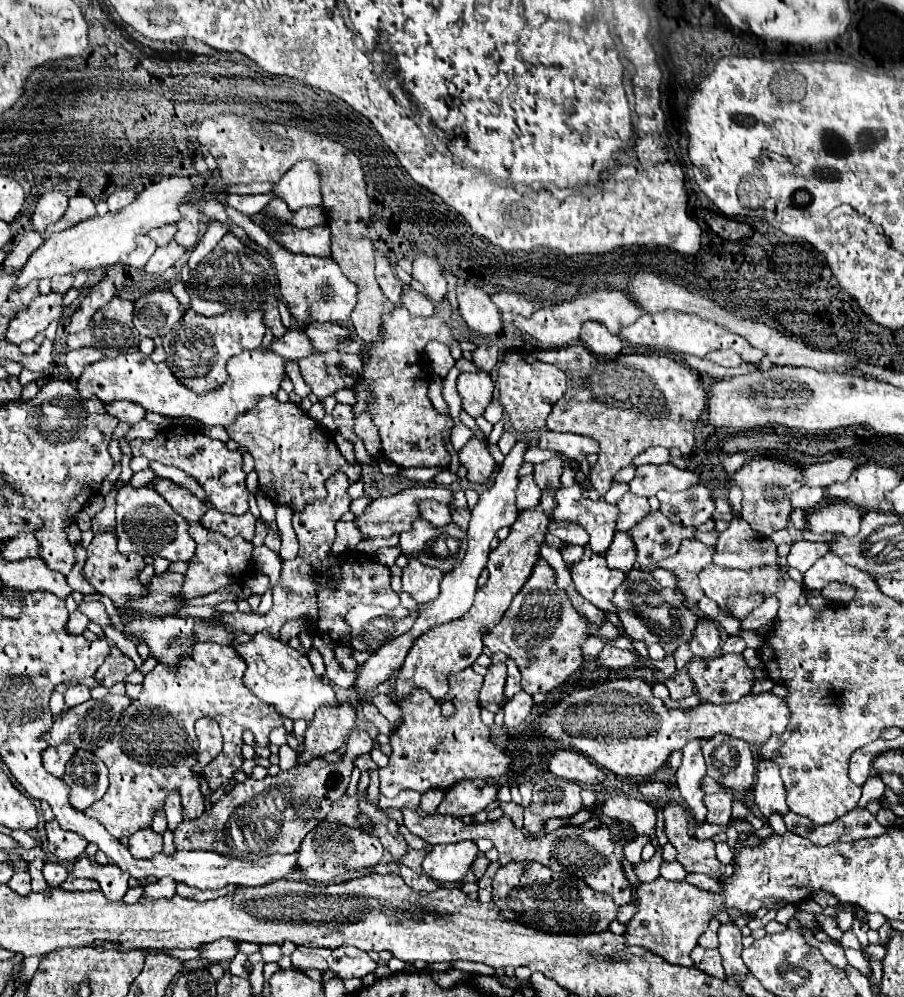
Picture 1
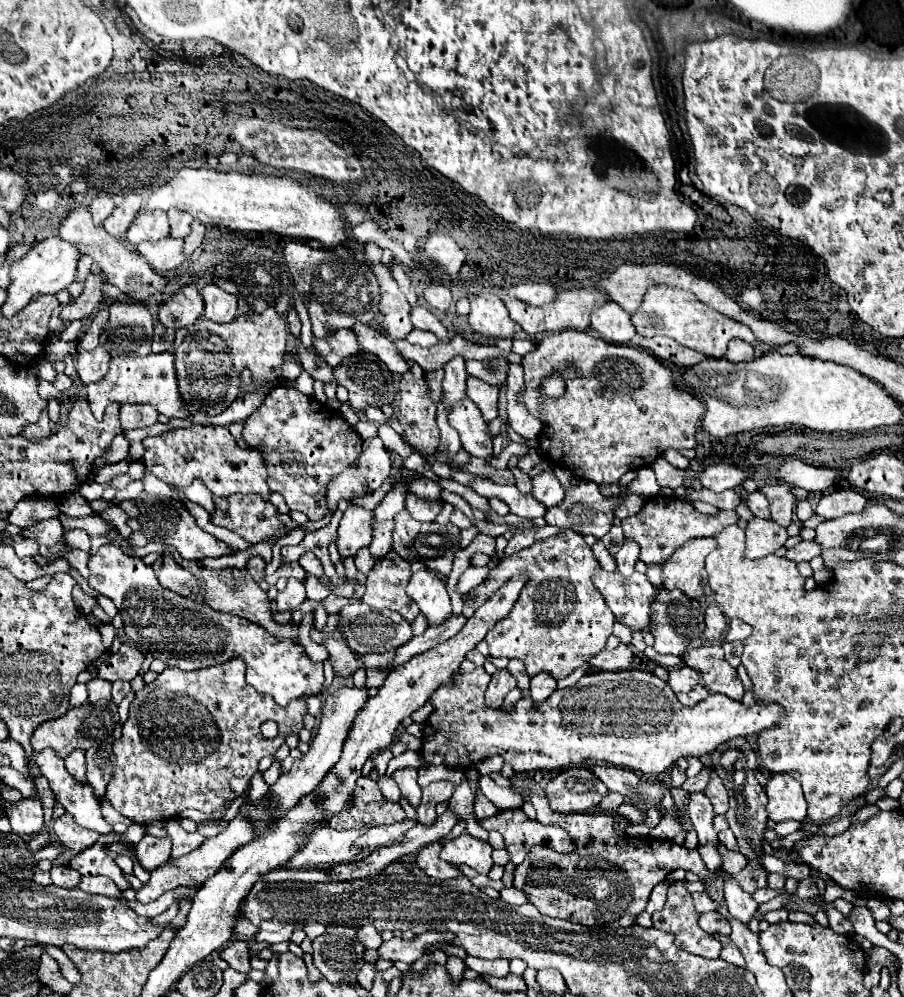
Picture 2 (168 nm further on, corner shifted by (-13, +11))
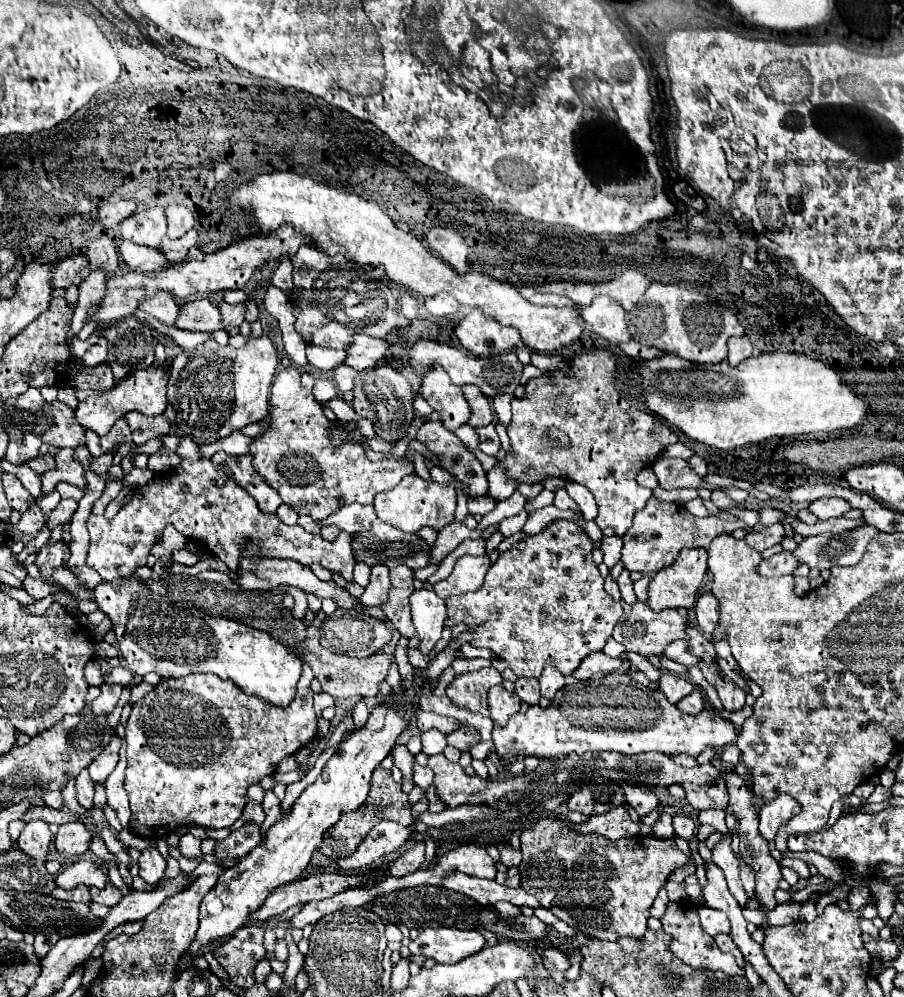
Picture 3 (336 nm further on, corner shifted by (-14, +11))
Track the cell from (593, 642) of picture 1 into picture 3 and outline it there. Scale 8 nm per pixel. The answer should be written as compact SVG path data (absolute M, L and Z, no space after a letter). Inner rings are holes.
M608 638L608 642L606 642L606 646L604 646L602 652L608 654L608 656L612 656L612 658L618 658L618 656L622 656L626 652L626 648L616 642L614 638Z

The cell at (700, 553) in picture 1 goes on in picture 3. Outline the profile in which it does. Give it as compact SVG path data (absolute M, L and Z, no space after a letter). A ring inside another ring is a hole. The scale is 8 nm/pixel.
M684 548L676 562L664 572L654 574L648 586L648 606L654 612L666 608L692 608L702 586L708 552L704 548Z

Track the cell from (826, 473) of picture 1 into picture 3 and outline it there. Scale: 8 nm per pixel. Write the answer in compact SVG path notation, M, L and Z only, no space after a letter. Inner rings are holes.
M712 492L712 500L714 500L714 504L718 506L718 508L722 508L722 510L730 510L730 508L744 508L744 504L736 504L736 502L732 502L724 492Z

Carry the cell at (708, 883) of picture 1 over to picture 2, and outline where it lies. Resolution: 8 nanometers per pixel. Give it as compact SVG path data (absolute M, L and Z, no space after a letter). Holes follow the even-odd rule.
M763 888L763 889L759 889L754 893L753 899L758 903L758 904L762 904L762 903L766 903L768 901L770 901L771 899L775 898L776 896L780 895L780 894L785 894L786 890L785 888L781 889L781 890L772 890L772 889L767 889L767 888Z

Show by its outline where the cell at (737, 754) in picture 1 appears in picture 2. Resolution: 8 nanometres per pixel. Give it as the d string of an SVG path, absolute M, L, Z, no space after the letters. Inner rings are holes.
M717 748L711 754L711 764L717 772L717 776L723 780L725 788L729 790L729 810L727 810L727 820L729 820L729 828L735 832L737 842L741 846L741 854L747 860L759 862L759 848L761 848L761 840L763 840L763 830L767 826L767 794L765 788L759 784L755 772L759 770L759 756L755 750L749 752L741 752L737 748Z

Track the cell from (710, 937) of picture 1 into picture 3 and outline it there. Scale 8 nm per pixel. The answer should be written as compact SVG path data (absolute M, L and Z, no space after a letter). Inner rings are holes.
M700 908L698 910L700 914L700 924L702 924L702 930L710 936L716 936L720 932L724 934L730 934L730 920L728 916L724 916L724 912L720 910L712 910L712 908Z

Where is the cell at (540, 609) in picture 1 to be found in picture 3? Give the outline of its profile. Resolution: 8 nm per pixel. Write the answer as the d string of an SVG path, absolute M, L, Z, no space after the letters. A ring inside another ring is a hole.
M554 520L542 532L516 542L510 550L502 552L490 566L484 584L476 592L450 596L446 600L448 620L446 626L466 624L472 628L472 612L480 612L478 626L470 644L476 648L490 648L496 658L510 664L516 676L540 678L544 666L556 666L564 676L570 676L590 652L600 652L612 636L614 624L622 616L622 606L604 592L604 578L592 560L592 540L572 520Z

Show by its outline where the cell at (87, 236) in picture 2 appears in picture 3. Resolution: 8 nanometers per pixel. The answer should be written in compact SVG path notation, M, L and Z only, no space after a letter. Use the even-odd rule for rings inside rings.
M156 292L156 296L142 300L140 310L152 314L164 326L174 326L176 318L180 314L180 308L172 300L172 296L168 296L168 292Z

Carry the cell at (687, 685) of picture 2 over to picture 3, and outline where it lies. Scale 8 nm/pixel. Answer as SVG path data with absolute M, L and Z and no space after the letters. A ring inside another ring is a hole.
M664 672L662 678L660 678L660 692L664 692L664 696L668 698L668 702L676 704L678 700L682 700L684 696L688 696L694 688L694 684L690 684L686 678L682 676L676 676L676 674L670 674L670 672Z

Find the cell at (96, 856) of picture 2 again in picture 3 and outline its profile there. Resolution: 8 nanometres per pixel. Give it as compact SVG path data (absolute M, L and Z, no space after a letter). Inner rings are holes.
M78 860L78 862L66 866L66 868L56 876L56 880L54 880L54 884L56 884L58 888L64 888L64 890L66 890L66 888L72 890L72 888L76 888L76 886L104 888L106 882L108 882L106 872L104 872L100 866L96 866L96 864L88 862L88 860Z

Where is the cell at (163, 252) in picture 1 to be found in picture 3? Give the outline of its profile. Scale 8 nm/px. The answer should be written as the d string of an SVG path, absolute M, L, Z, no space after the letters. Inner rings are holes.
M128 240L120 242L118 254L120 254L120 262L128 270L136 270L136 272L150 274L150 272L158 272L160 268L168 266L166 258L156 248L138 246Z

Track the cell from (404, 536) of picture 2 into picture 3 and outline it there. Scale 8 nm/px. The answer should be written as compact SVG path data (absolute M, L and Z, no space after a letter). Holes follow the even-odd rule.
M374 520L370 530L352 534L352 550L354 550L356 562L364 562L366 566L384 564L388 568L396 568L398 564L404 564L412 570L428 566L428 556L430 556L430 548L416 534L396 532L396 528L392 528L380 520Z

